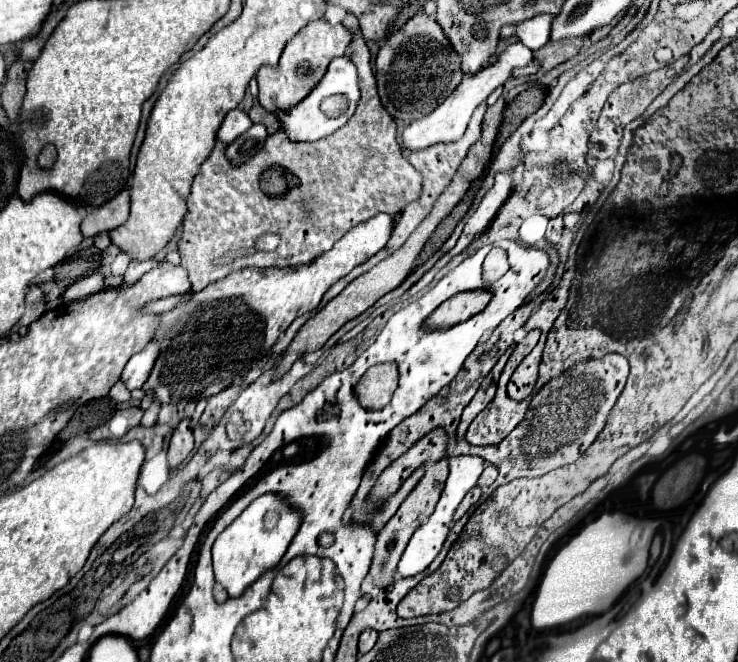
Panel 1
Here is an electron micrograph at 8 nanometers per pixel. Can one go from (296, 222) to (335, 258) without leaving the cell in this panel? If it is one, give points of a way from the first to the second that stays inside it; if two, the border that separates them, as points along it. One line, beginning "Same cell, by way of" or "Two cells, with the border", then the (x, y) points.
Two cells, with the border (266, 269), (285, 269), (311, 263), (316, 257), (332, 249), (334, 243), (341, 239), (348, 231), (372, 218)

